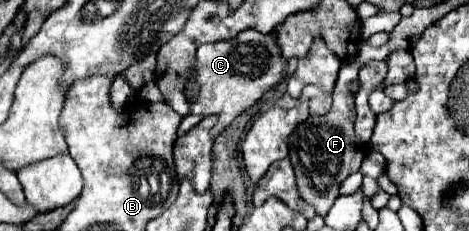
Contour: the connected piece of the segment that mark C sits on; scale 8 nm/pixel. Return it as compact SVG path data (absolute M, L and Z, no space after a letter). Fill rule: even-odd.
M254 29L240 31L232 41L204 43L196 51L196 79L200 85L198 97L190 103L192 111L180 123L178 135L184 135L198 125L206 115L218 115L218 123L212 129L212 137L220 135L240 113L248 111L266 91L274 89L288 77L286 63L280 55L280 47L272 33L264 35ZM228 99L228 109L226 109Z

